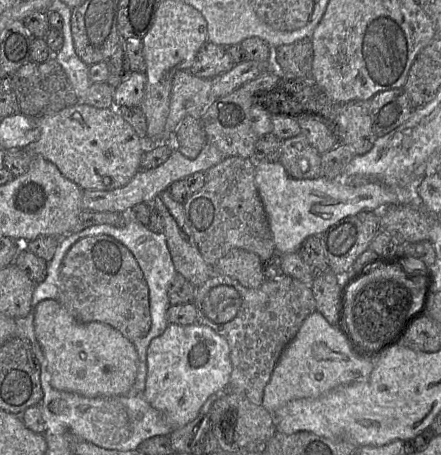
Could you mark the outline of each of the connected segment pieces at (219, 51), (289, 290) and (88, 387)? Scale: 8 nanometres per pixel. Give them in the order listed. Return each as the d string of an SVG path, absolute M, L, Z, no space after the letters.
M206 42L198 51L190 73L203 79L212 79L234 67L226 47Z
M216 270L204 284L196 287L193 304L197 310L197 323L212 328L228 342L232 363L228 391L241 394L256 405L262 404L264 388L281 352L295 337L306 317L316 311L311 286L293 277L282 275L266 279L259 288L252 289L242 286L237 280Z
M48 299L35 308L34 332L46 358L50 384L54 389L93 398L124 395L133 385L138 368L137 351L133 343L112 326L101 322L79 322L58 301Z

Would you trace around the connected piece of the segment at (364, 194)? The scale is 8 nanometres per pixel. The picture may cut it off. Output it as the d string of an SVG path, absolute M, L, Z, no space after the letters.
M279 161L255 162L255 184L278 254L298 252L307 237L322 235L340 220L360 211L380 211L388 205L396 204L423 207L416 192L416 184L387 186L378 181L369 181L354 185L342 178L328 179L323 176L295 179L287 174Z

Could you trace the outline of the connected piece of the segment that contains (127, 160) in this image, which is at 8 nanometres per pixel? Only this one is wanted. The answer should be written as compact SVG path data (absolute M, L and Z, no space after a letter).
M78 103L34 119L38 121L40 137L25 149L53 163L65 178L82 190L111 191L121 188L141 169L146 141L136 134L116 107L100 109Z

